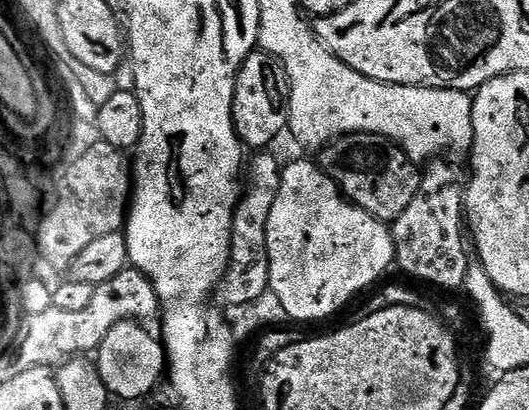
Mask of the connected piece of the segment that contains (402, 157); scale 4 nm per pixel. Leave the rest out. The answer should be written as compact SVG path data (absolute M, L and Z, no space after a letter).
M353 133L338 137L321 150L320 164L345 197L387 223L404 215L408 203L416 199L416 191L420 191L422 173L419 166L397 143L380 135Z

